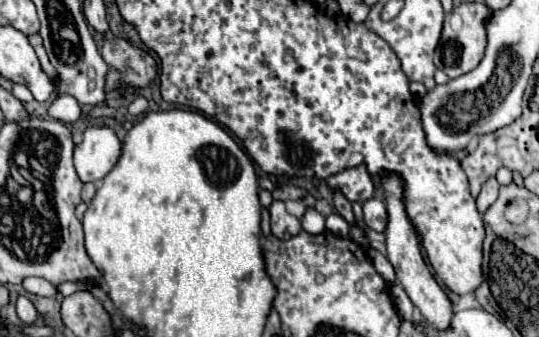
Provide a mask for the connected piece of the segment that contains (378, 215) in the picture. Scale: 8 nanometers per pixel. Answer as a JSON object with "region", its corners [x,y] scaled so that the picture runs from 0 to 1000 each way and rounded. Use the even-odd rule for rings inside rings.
{"region":[[[696,579],[673,602],[673,662],[692,685],[703,685],[703,691],[714,685],[718,626],[714,626],[714,602],[703,579]]]}

